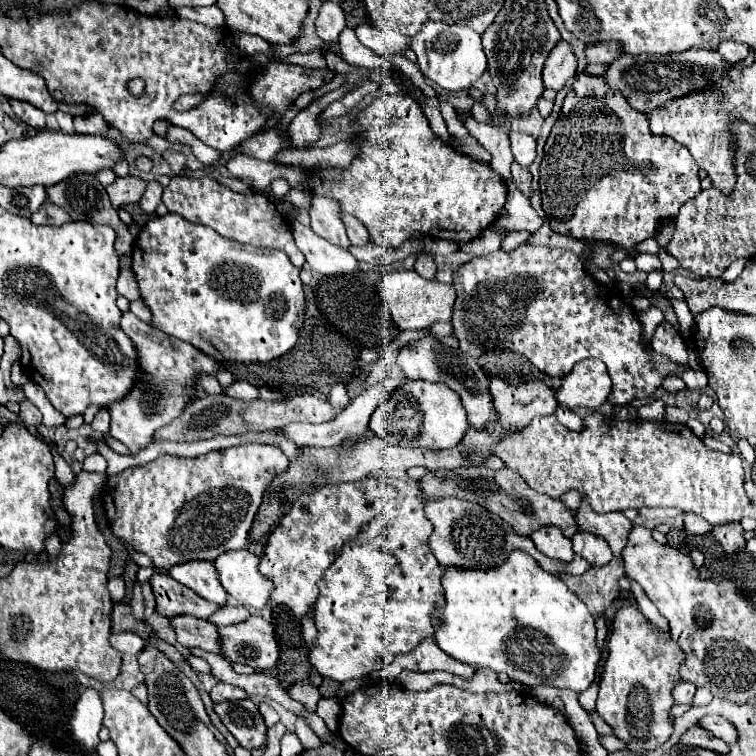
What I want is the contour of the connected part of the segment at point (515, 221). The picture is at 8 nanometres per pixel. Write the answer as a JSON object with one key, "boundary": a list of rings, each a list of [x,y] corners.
{"boundary":[[[509,180],[509,196],[505,202],[507,216],[499,218],[495,228],[507,228],[507,230],[527,230],[527,232],[537,232],[543,226],[543,220],[539,214],[531,208],[529,198],[525,198]]]}

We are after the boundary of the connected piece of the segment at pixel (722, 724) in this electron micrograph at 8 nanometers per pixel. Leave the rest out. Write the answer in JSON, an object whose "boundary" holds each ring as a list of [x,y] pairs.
{"boundary":[[[705,716],[701,722],[699,722],[703,728],[707,728],[711,734],[715,734],[717,738],[725,740],[729,746],[733,746],[735,742],[739,742],[739,732],[737,728],[725,720],[723,716]]]}

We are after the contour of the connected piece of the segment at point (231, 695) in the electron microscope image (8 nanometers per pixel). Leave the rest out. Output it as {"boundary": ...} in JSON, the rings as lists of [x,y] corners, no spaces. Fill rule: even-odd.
{"boundary":[[[219,682],[213,690],[211,690],[211,698],[213,702],[233,702],[233,700],[243,700],[247,698],[247,692],[241,688],[235,688],[231,684],[223,684]]]}

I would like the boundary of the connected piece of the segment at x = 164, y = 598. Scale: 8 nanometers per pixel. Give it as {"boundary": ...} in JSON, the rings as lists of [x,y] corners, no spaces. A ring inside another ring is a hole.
{"boundary":[[[155,574],[151,578],[153,594],[157,600],[157,610],[165,616],[189,614],[195,618],[209,618],[221,606],[215,602],[207,602],[191,588],[175,582],[169,574]]]}

